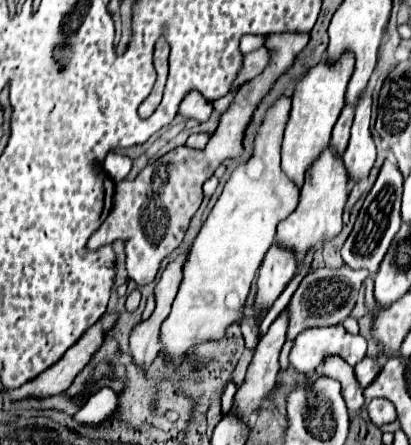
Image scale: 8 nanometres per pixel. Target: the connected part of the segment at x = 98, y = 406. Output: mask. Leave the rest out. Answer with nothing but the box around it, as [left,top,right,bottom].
[76,386,118,425]

